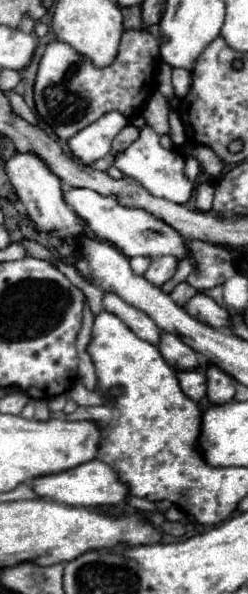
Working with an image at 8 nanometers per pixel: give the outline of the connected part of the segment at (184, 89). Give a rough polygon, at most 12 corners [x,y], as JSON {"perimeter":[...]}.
{"perimeter":[[174,69],[172,85],[176,97],[190,89],[190,71]]}

